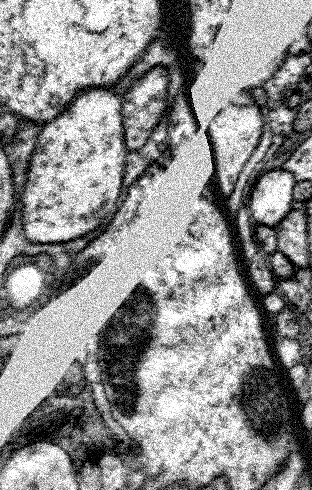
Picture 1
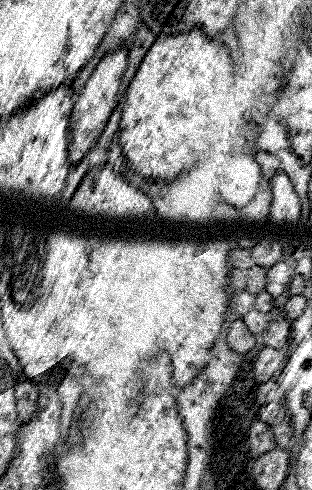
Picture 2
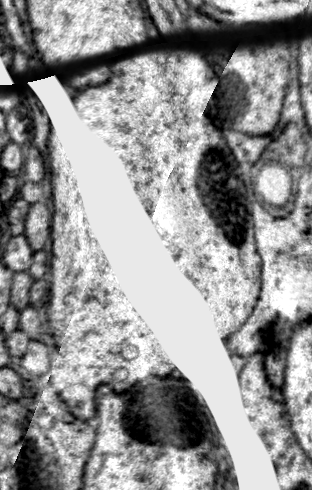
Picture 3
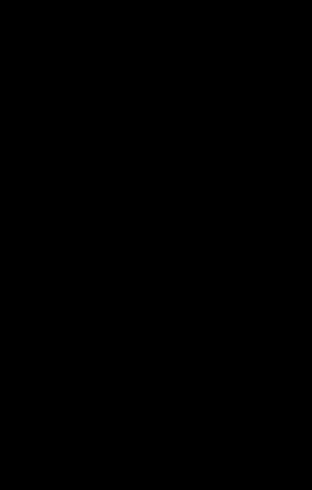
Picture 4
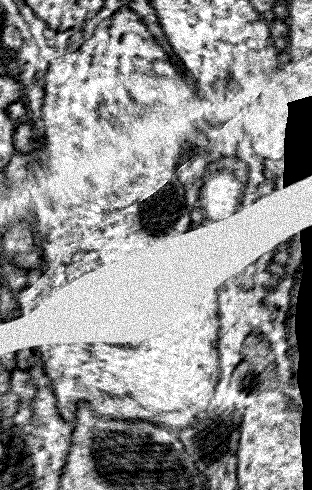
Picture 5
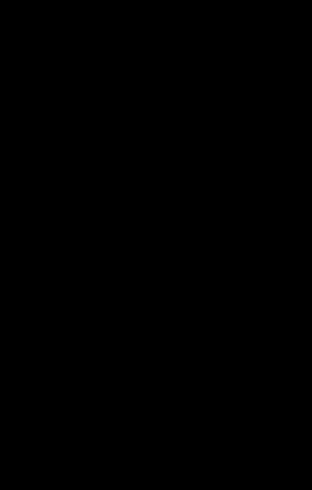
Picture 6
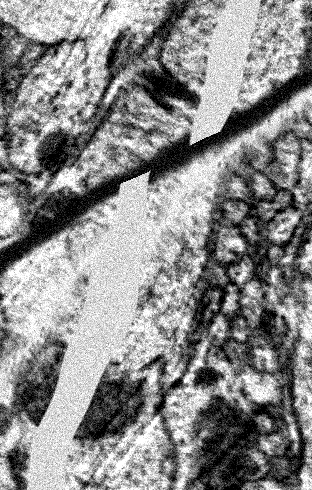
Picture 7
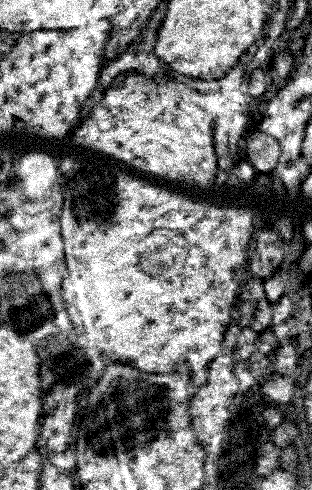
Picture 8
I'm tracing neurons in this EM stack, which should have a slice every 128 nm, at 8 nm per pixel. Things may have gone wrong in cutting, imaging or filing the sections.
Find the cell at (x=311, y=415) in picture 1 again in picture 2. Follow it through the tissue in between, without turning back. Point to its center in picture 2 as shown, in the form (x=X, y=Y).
(x=295, y=307)

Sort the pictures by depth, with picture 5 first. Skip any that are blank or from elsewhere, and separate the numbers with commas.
5, 8, 7, 3, 2, 1

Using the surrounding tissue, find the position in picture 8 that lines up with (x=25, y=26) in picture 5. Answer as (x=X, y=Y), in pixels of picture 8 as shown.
(x=242, y=72)

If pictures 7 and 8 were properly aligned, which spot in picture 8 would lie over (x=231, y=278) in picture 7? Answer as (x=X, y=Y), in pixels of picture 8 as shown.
(x=269, y=293)

